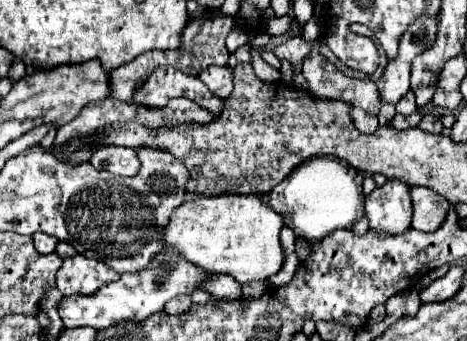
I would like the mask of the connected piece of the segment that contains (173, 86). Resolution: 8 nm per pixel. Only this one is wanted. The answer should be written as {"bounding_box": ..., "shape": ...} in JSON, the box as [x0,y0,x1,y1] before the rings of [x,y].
{"bounding_box":[134,66,222,112],"shape":[[[160,66],[156,68],[146,84],[136,92],[134,102],[144,106],[164,106],[170,98],[190,98],[192,102],[200,104],[202,108],[220,112],[222,100],[216,98],[196,76],[188,76],[172,66]]]}

